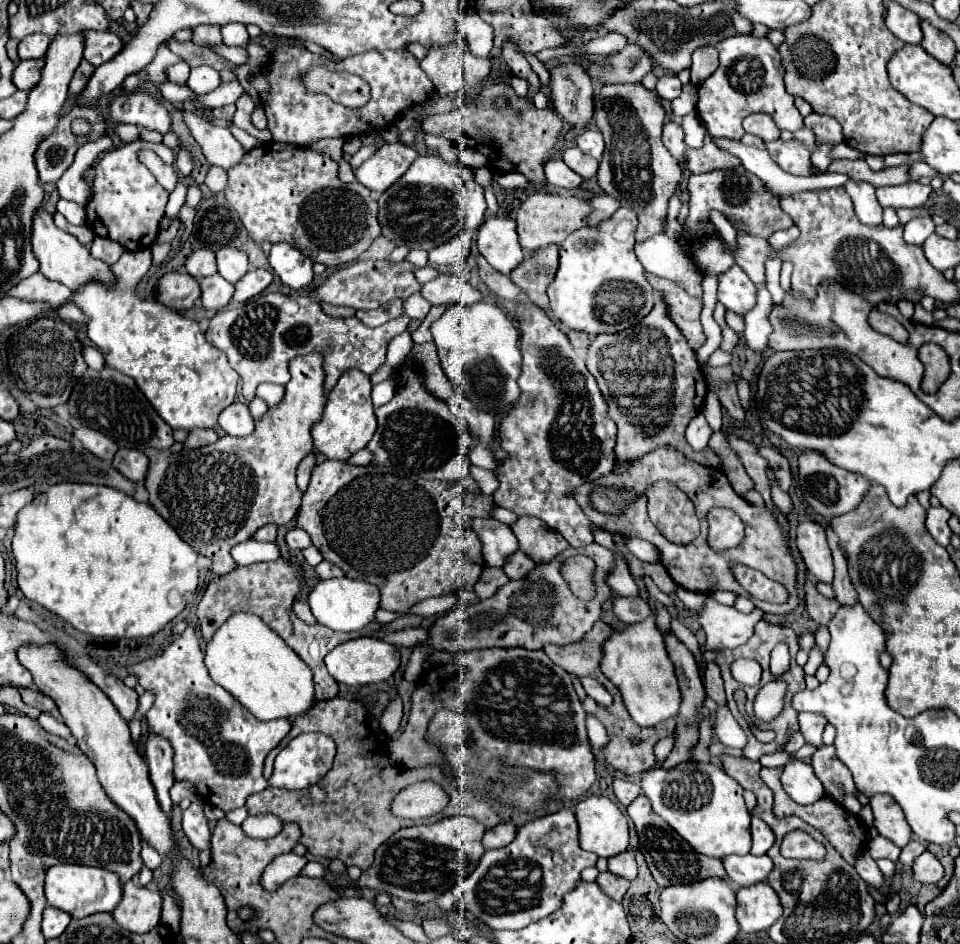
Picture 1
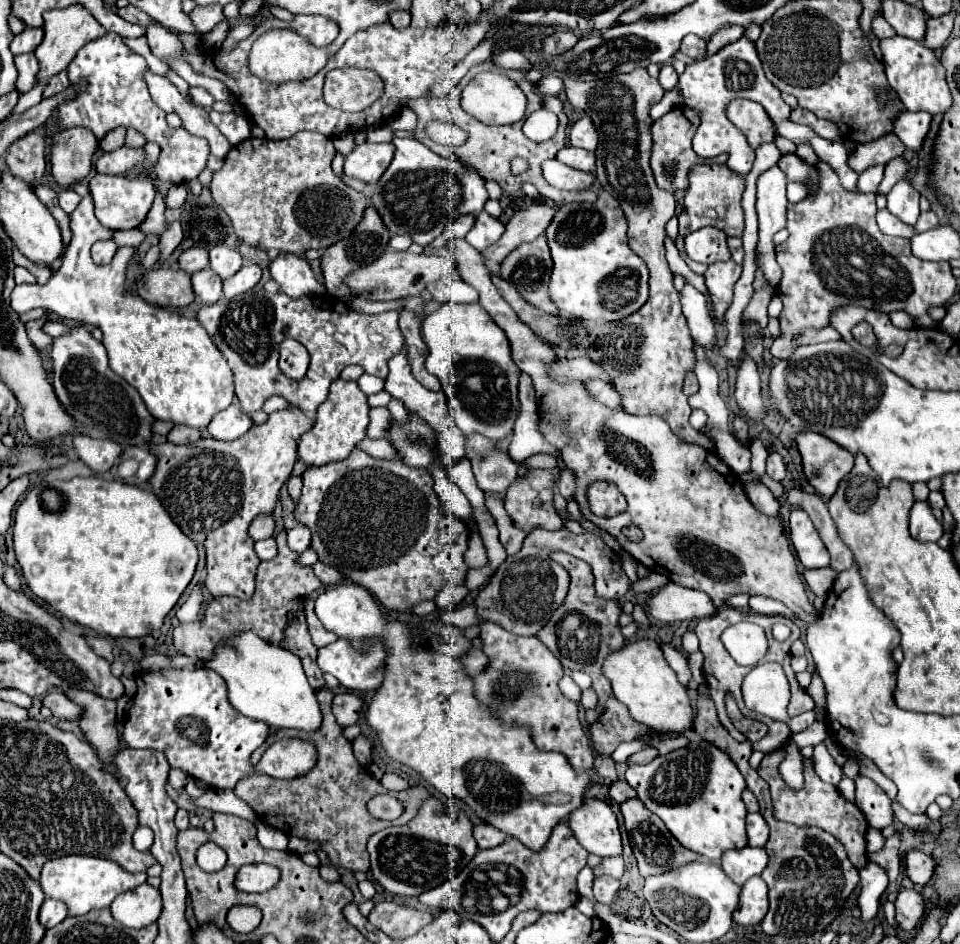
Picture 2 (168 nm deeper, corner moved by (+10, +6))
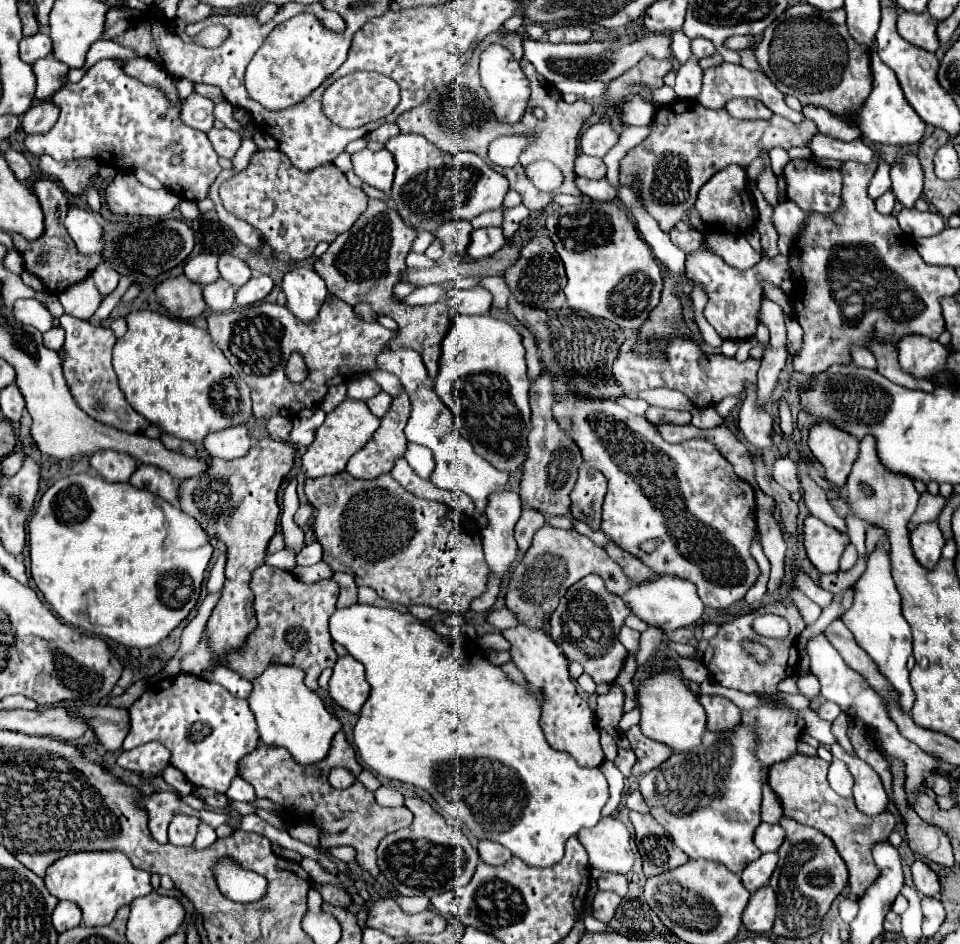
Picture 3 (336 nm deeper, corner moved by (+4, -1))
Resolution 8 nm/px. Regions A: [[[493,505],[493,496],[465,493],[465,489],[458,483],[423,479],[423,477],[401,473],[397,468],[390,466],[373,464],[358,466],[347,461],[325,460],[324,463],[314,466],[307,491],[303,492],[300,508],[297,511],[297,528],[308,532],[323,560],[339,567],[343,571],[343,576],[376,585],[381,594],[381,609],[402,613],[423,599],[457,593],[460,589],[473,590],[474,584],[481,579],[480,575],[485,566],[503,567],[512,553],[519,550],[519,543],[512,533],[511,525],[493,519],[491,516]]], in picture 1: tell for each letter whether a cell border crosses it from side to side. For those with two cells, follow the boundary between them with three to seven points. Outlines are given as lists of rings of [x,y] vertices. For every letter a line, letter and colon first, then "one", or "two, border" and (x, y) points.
A: two, border (490, 516), (475, 517), (469, 523), (479, 539), (481, 545), (480, 556), (485, 565)

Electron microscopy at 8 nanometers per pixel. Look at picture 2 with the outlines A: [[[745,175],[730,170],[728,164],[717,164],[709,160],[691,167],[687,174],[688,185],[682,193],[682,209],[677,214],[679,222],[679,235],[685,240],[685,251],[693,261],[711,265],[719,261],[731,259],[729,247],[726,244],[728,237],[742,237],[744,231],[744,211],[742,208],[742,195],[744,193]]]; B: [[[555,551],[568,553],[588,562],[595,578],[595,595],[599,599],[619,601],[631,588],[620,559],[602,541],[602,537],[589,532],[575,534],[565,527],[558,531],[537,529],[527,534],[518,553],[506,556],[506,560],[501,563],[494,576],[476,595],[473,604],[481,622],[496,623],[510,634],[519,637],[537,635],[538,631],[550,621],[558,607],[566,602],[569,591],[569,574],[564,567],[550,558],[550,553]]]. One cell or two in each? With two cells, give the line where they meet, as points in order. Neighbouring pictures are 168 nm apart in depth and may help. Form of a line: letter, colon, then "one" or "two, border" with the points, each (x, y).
A: two, border (683, 237), (689, 232), (707, 225), (715, 226), (727, 237)
B: one

